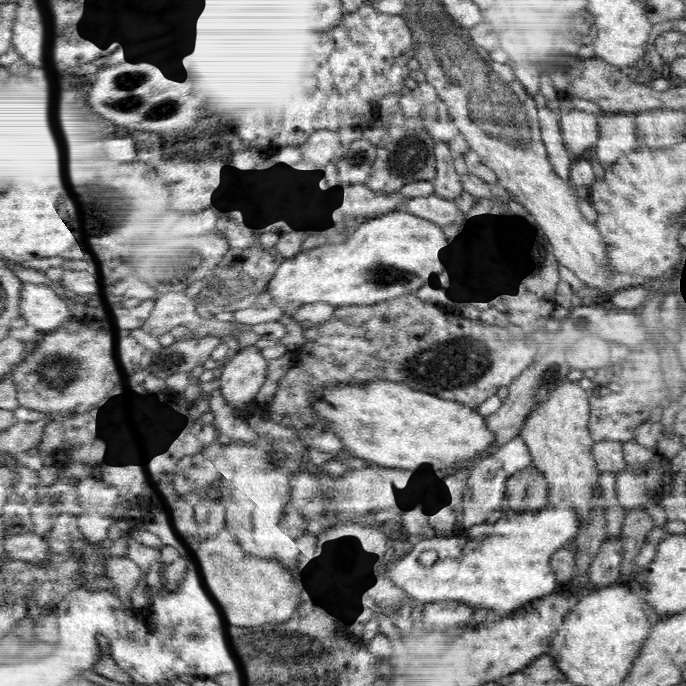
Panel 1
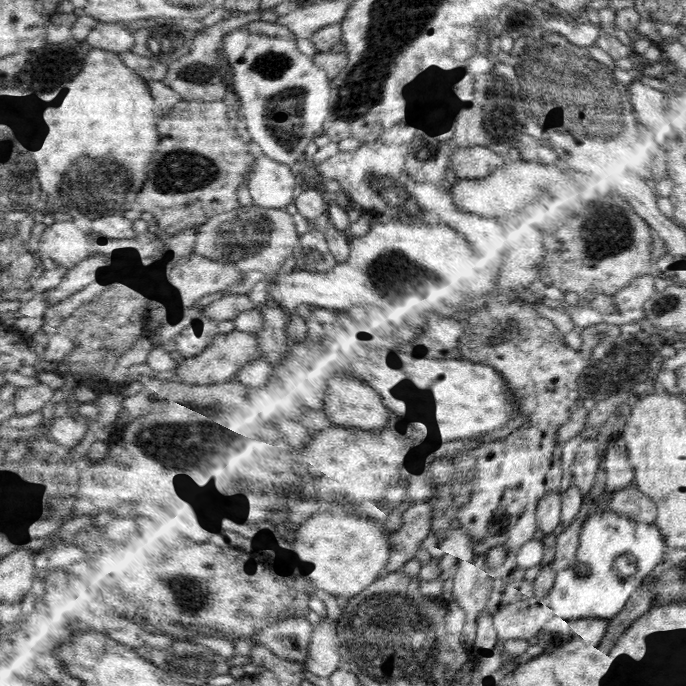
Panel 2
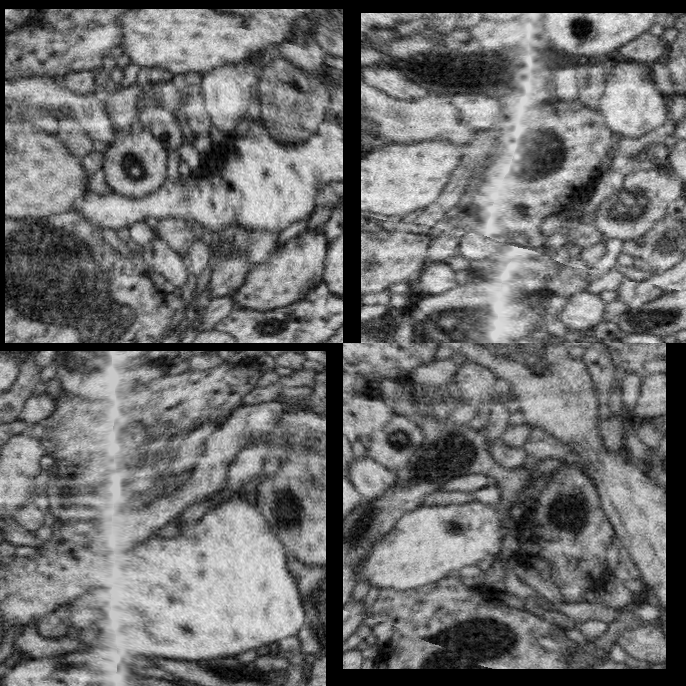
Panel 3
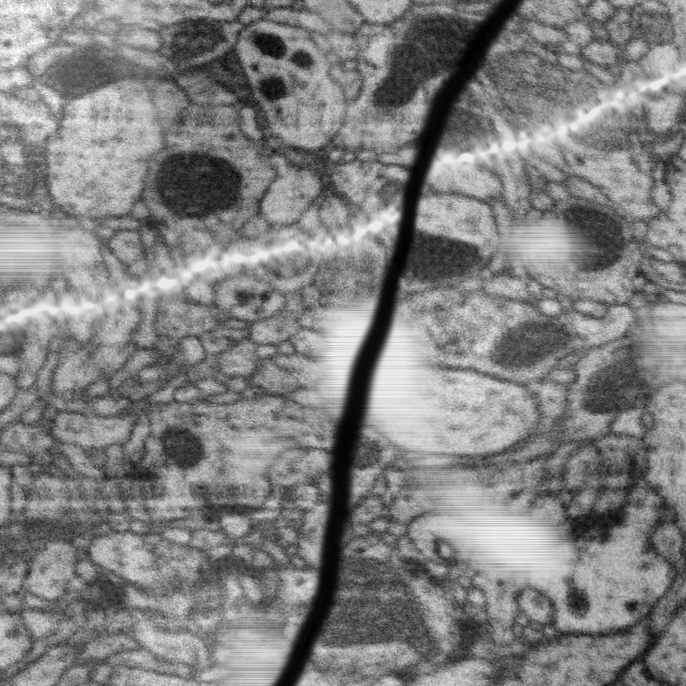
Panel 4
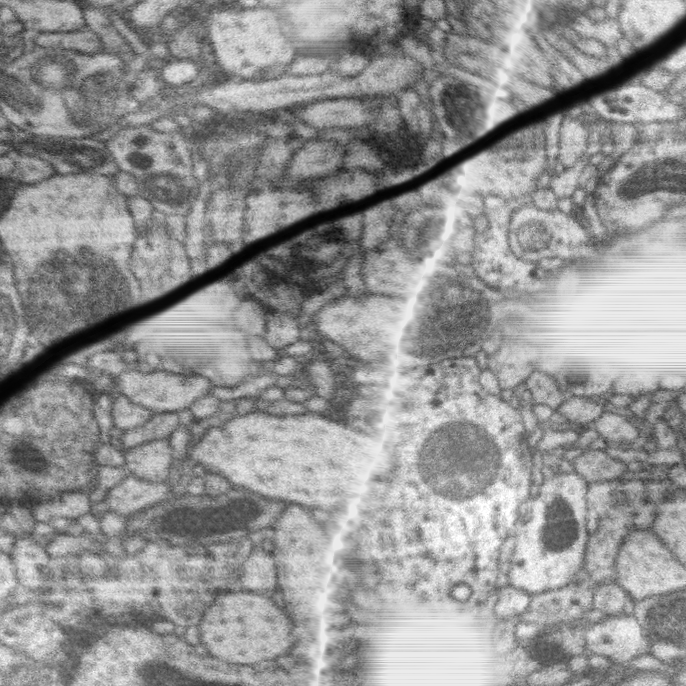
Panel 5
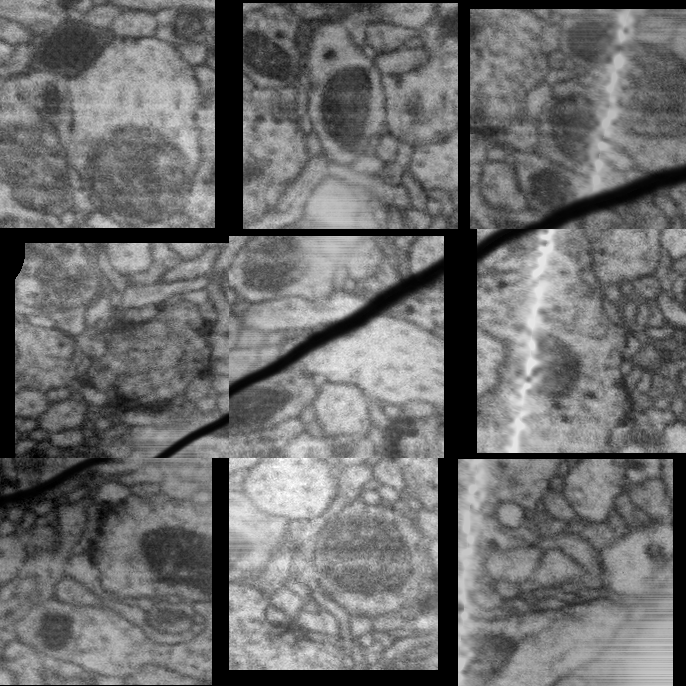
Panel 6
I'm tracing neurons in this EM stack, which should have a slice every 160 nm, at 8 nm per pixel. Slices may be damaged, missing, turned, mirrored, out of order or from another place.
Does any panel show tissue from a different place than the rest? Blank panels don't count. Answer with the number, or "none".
none

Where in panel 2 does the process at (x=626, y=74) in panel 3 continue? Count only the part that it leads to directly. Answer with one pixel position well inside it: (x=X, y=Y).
(x=273, y=184)

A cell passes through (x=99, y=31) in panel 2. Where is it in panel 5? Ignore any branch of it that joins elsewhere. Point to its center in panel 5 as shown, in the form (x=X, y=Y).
(x=31, y=169)

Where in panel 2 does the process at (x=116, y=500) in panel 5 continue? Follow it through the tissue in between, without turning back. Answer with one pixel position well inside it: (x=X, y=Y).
(x=228, y=353)

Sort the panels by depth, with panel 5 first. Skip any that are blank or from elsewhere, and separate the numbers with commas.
5, 6, 2, 4, 1, 3

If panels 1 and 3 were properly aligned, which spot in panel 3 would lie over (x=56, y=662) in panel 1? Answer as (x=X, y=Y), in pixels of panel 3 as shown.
(x=85, y=662)

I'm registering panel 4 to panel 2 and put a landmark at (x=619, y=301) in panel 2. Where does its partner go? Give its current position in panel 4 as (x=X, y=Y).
(x=610, y=318)

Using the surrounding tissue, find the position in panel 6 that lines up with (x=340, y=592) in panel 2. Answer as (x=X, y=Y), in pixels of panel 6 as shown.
(x=304, y=517)

